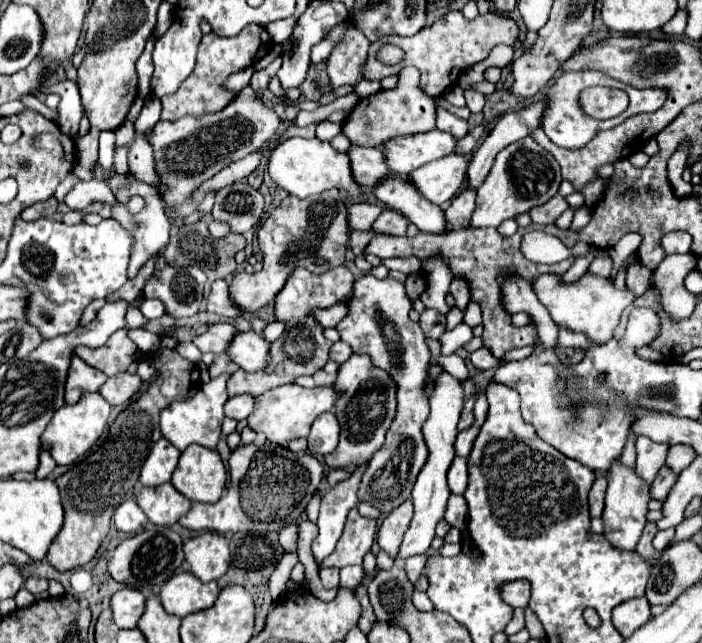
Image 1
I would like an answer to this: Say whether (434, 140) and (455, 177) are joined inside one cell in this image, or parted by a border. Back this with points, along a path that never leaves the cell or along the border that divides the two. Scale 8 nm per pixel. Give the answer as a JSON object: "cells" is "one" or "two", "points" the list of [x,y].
{"cells":"two","points":[[408,176],[409,173],[416,171],[419,167],[425,166],[430,162],[436,162],[437,159],[445,158],[455,152]]}

